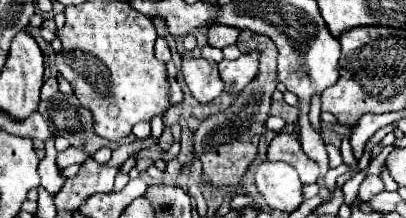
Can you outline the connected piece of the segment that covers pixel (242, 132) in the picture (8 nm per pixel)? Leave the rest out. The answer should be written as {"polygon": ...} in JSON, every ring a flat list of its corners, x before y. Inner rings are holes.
{"polygon":[[242,30,236,46,242,52,262,50,260,74,256,76,256,82,252,82,252,86,246,86,244,92,238,94,238,98,232,106,228,106,220,114,206,118,194,134,194,148,196,148,196,156,200,158,200,162,204,166,204,178,206,178,206,182,210,182,214,186,238,184,246,166,254,160,254,156,258,152,256,146,258,146,260,134,264,132,264,124,268,118,272,92,276,90,276,84,278,84,278,72,276,72,278,50,276,50,276,44,268,36,256,34,252,30]]}

